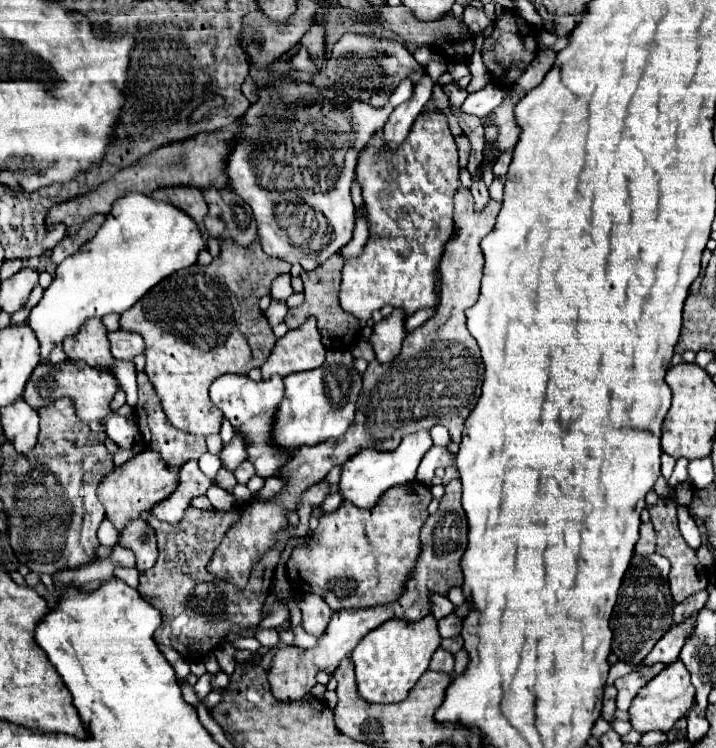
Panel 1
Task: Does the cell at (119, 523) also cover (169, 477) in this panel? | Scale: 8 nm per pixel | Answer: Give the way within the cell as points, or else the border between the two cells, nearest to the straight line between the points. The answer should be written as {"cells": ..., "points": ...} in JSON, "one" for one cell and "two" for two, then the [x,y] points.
{"cells":"one","points":[[121,503]]}

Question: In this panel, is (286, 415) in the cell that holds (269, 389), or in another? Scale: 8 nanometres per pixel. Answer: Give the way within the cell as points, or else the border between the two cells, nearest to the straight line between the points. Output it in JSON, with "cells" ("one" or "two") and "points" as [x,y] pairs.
{"cells":"two","points":[[284,377],[284,396],[274,415],[271,440],[272,447],[275,447],[283,454],[290,455]]}

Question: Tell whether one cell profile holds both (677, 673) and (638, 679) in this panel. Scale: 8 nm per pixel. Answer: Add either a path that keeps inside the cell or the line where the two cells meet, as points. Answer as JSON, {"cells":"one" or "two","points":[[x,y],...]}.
{"cells":"two","points":[[628,711],[637,692],[653,680],[655,676],[658,676],[659,672],[662,672],[663,668],[665,668],[665,665]]}

